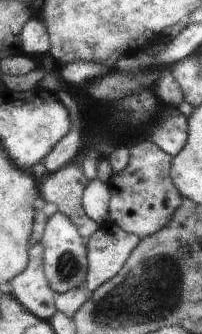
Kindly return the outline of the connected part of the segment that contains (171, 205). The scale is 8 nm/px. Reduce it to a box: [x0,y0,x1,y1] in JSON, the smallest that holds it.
[107,141,183,240]

